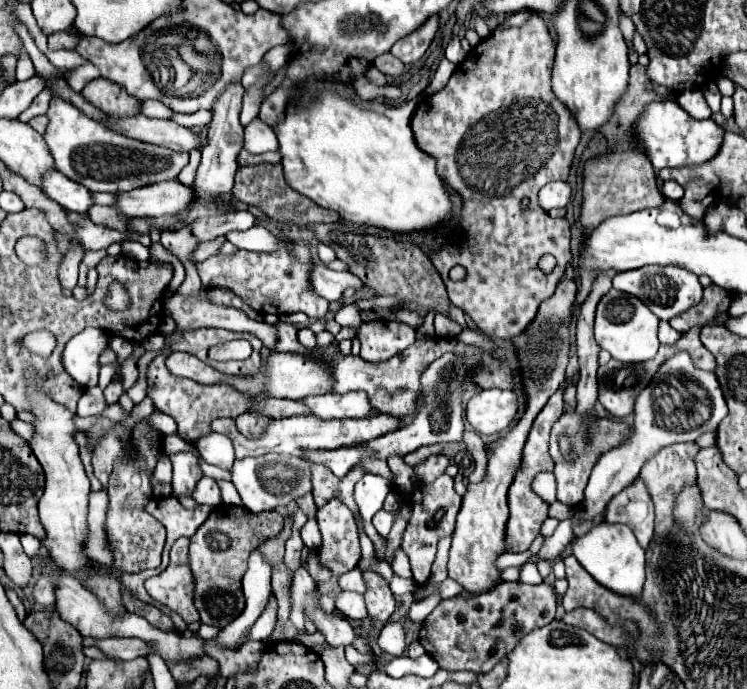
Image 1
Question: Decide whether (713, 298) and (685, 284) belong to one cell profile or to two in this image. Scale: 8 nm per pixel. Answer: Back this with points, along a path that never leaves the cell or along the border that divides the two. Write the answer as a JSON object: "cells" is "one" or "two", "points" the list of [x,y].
{"cells":"two","points":[[669,321],[678,316],[678,314],[683,314],[686,310],[692,309],[692,306],[699,305],[703,298],[703,288]]}

